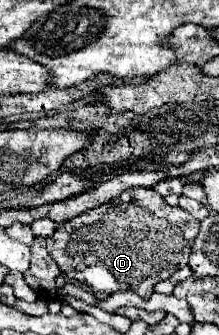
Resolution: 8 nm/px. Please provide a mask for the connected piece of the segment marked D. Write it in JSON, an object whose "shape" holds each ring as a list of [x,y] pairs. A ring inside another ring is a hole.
{"shape":[[[137,186],[121,192],[119,196],[97,208],[91,208],[89,212],[83,212],[81,216],[63,222],[55,230],[55,234],[47,238],[47,250],[67,278],[83,282],[91,286],[95,292],[113,294],[117,290],[133,290],[139,296],[147,298],[153,294],[153,286],[159,280],[165,280],[179,268],[187,266],[191,244],[197,232],[199,222],[191,218],[189,212],[185,212],[179,206],[165,204],[165,200],[155,190]]]}

